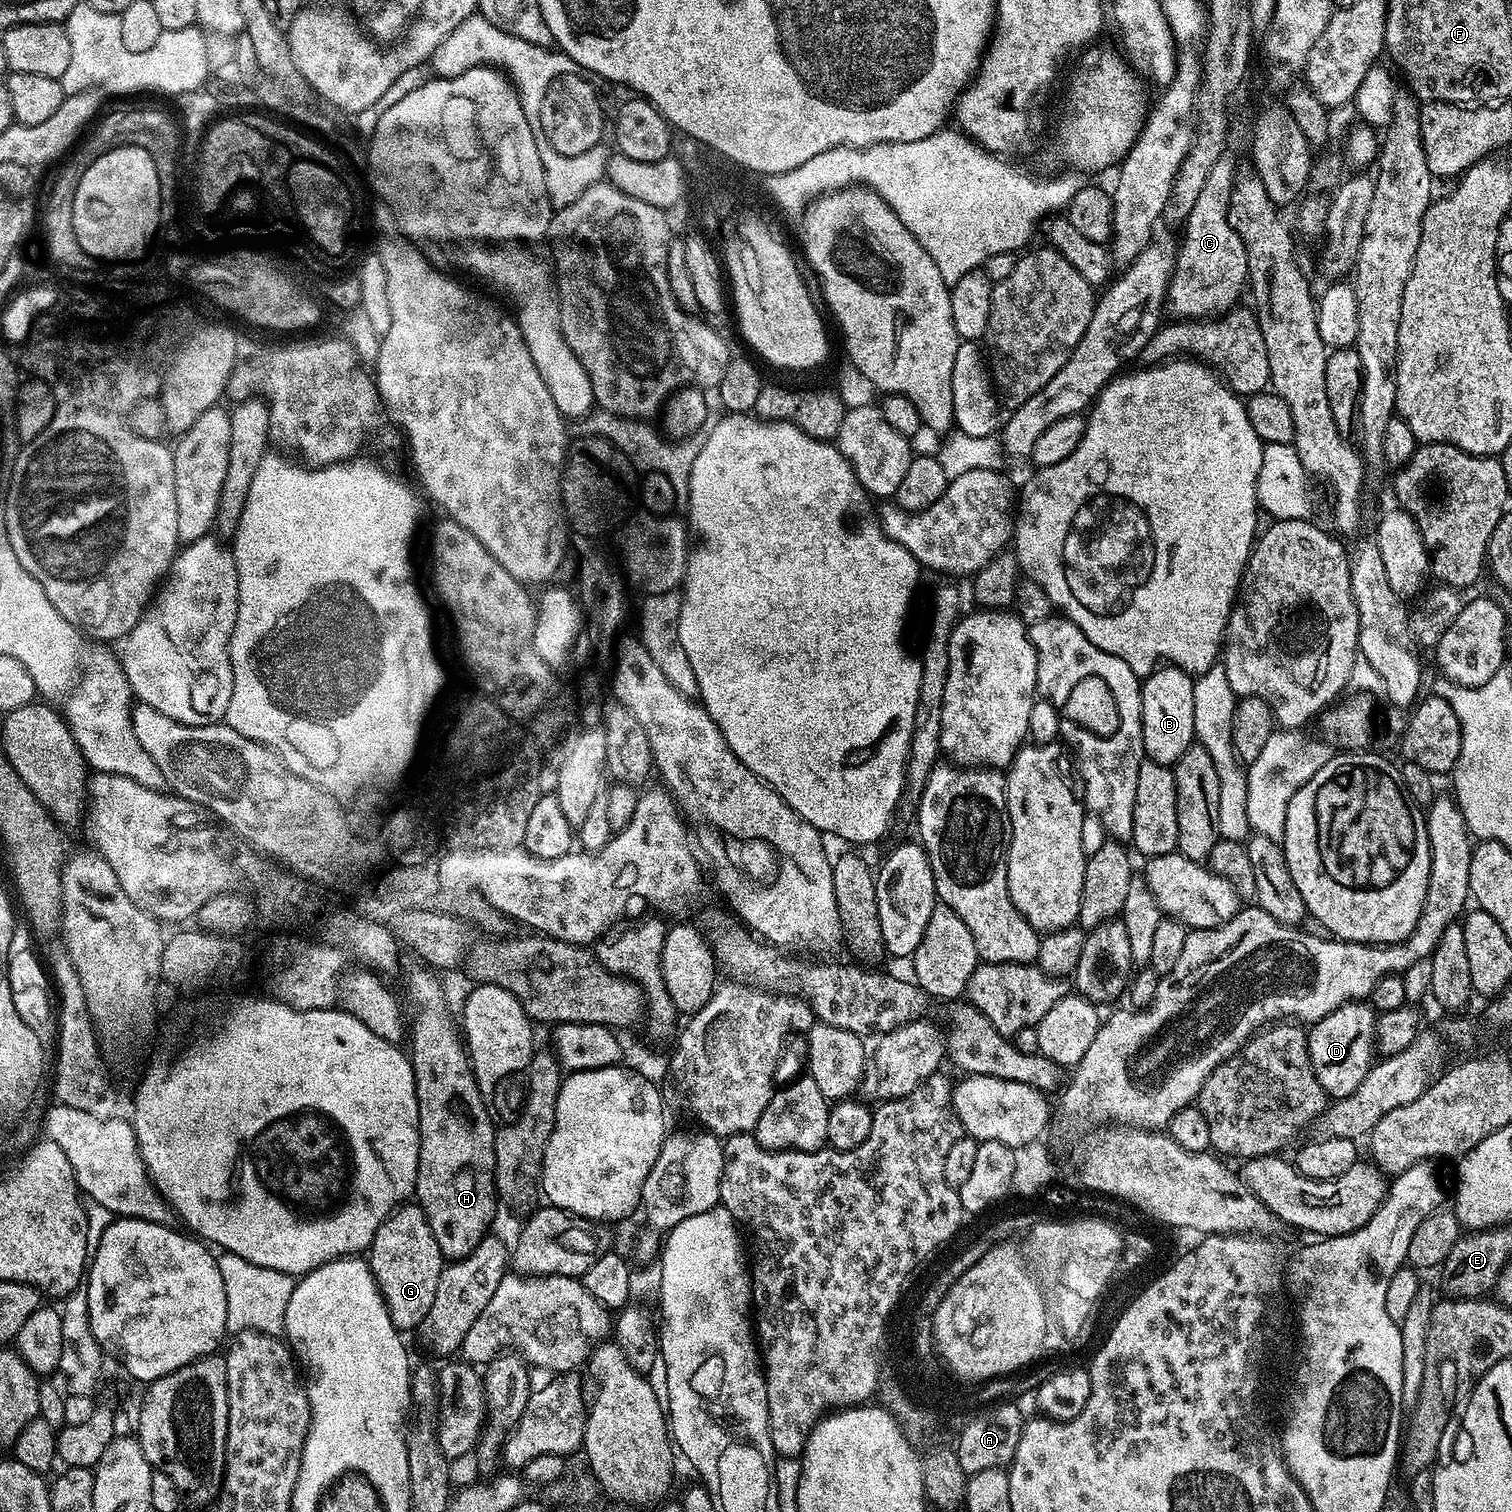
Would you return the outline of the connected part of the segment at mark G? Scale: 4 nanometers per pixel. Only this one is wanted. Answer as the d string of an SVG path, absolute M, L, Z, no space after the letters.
M418 1204L410 1205L401 1205L384 1221L374 1234L370 1249L372 1273L384 1296L392 1325L404 1334L411 1328L412 1331L419 1329L426 1314L430 1314L434 1294L438 1291L438 1278L442 1278L446 1263L426 1214Z

